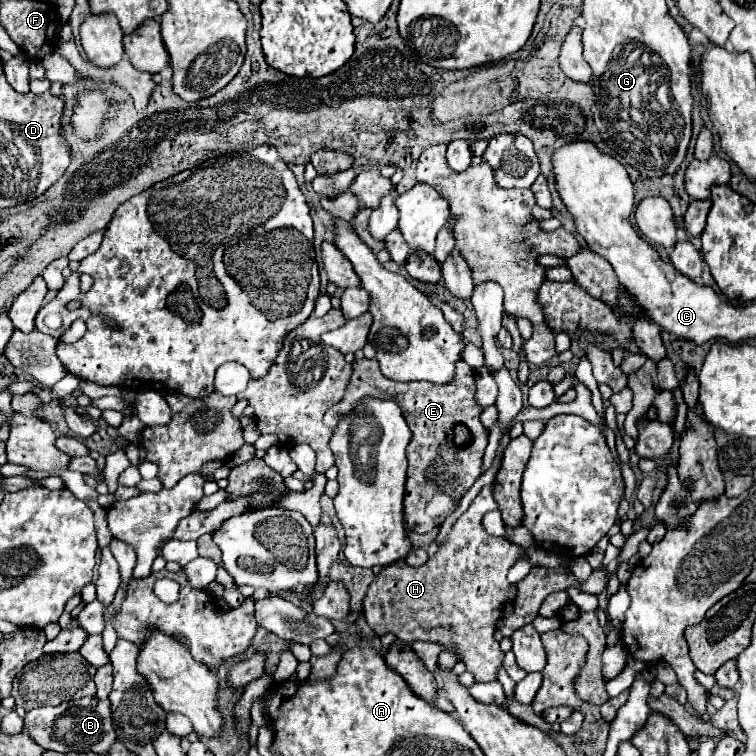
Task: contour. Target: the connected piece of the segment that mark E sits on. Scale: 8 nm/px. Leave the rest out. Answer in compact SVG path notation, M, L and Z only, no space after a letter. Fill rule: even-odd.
M360 359L354 361L354 373L350 377L348 389L344 399L326 411L324 423L328 427L336 427L342 415L348 415L356 403L364 397L376 399L390 399L402 409L404 419L412 431L412 441L408 445L408 477L406 477L406 497L404 497L404 511L406 523L416 533L428 533L444 523L444 519L456 511L464 493L472 487L472 483L482 475L482 457L488 445L488 431L480 423L482 407L476 403L476 385L474 385L476 371L460 361L456 365L456 379L448 385L432 385L430 381L416 381L416 383L396 383L388 381L376 361ZM456 425L466 425L472 433L472 445L460 449L452 445L452 429Z

